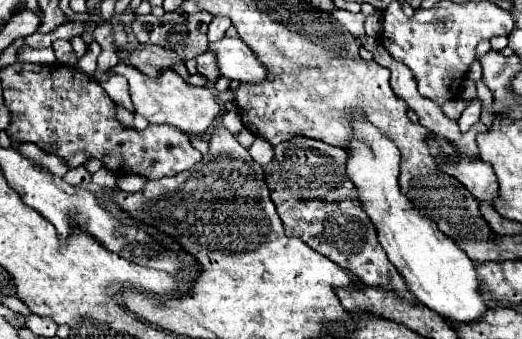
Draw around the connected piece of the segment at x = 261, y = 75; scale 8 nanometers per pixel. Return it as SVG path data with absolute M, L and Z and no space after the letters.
M222 38L210 44L210 50L216 52L216 60L222 76L230 80L254 82L254 84L266 80L266 66L240 38Z

